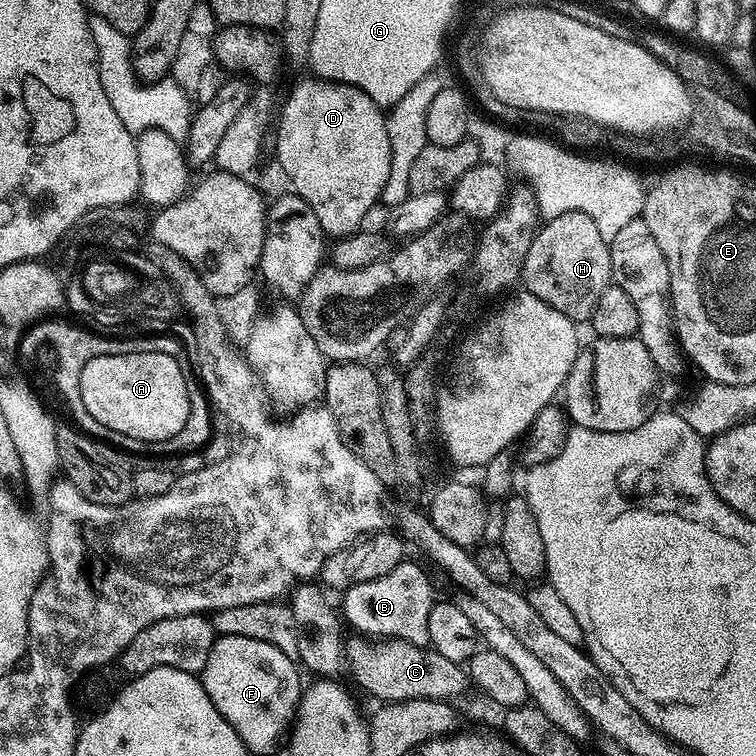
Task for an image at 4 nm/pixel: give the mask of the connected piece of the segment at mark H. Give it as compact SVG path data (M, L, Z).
M570 212L549 219L537 231L530 250L526 250L526 262L522 273L523 291L534 294L562 314L577 322L591 321L592 312L598 305L604 291L612 284L612 267L610 266L609 243L602 240L594 221L584 213Z

